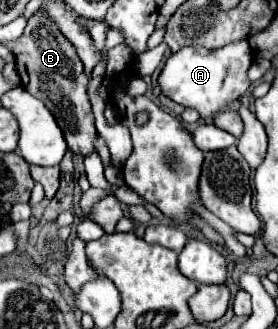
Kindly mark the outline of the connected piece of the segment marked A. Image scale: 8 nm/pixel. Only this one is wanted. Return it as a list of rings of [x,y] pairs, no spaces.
[[[245,38],[217,50],[207,50],[203,46],[185,46],[167,58],[157,82],[167,98],[185,108],[195,108],[201,118],[207,118],[227,108],[247,90],[247,70],[251,66],[251,58],[253,48]]]

